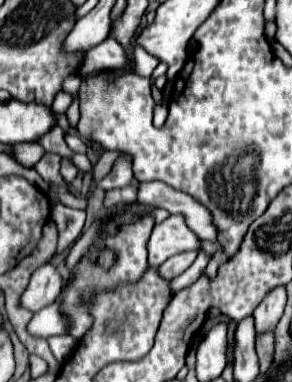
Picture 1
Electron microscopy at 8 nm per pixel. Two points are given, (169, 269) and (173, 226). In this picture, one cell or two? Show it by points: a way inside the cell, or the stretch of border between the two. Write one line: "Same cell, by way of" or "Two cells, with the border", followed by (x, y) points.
Two cells, with the border (158, 267), (161, 267), (165, 260), (172, 258), (175, 254), (191, 250), (199, 251)

